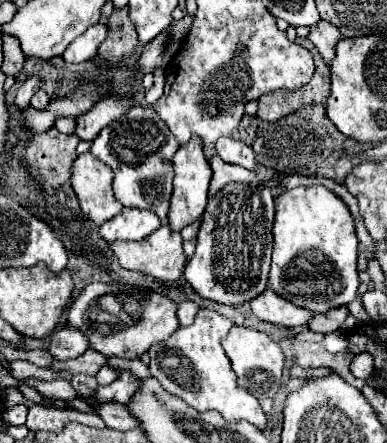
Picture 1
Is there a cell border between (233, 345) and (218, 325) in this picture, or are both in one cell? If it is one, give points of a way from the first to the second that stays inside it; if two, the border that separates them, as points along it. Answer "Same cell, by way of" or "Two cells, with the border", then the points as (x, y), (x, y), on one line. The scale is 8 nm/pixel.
Two cells, with the border (233, 325), (228, 335), (223, 339), (222, 346), (230, 359), (232, 370), (236, 373), (237, 383), (242, 388), (245, 388), (245, 391), (255, 396)

